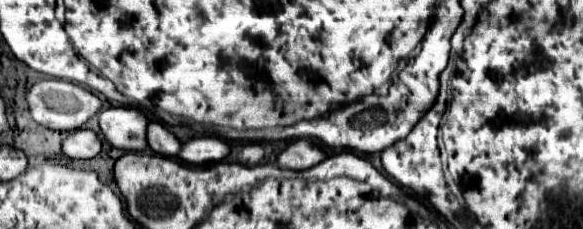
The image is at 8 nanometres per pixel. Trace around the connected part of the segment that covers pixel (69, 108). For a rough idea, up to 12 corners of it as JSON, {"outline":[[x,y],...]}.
{"outline":[[59,79],[27,91],[33,121],[53,131],[83,127],[101,99]]}

